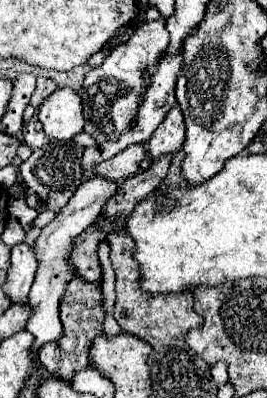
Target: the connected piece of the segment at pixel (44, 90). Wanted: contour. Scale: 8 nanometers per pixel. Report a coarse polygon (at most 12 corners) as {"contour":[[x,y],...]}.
{"contour":[[38,77],[30,105],[40,107],[56,89],[52,79]]}

